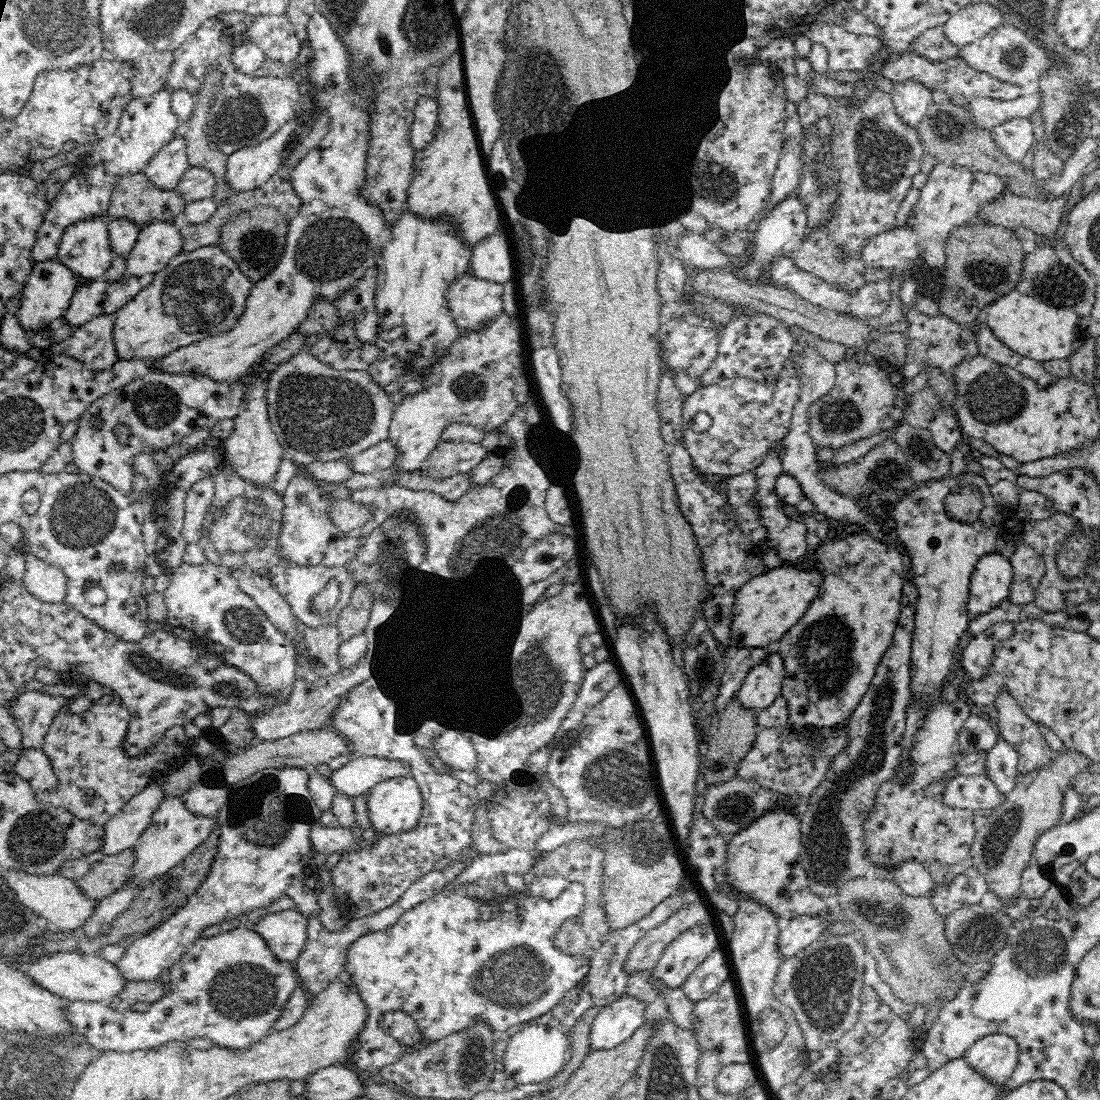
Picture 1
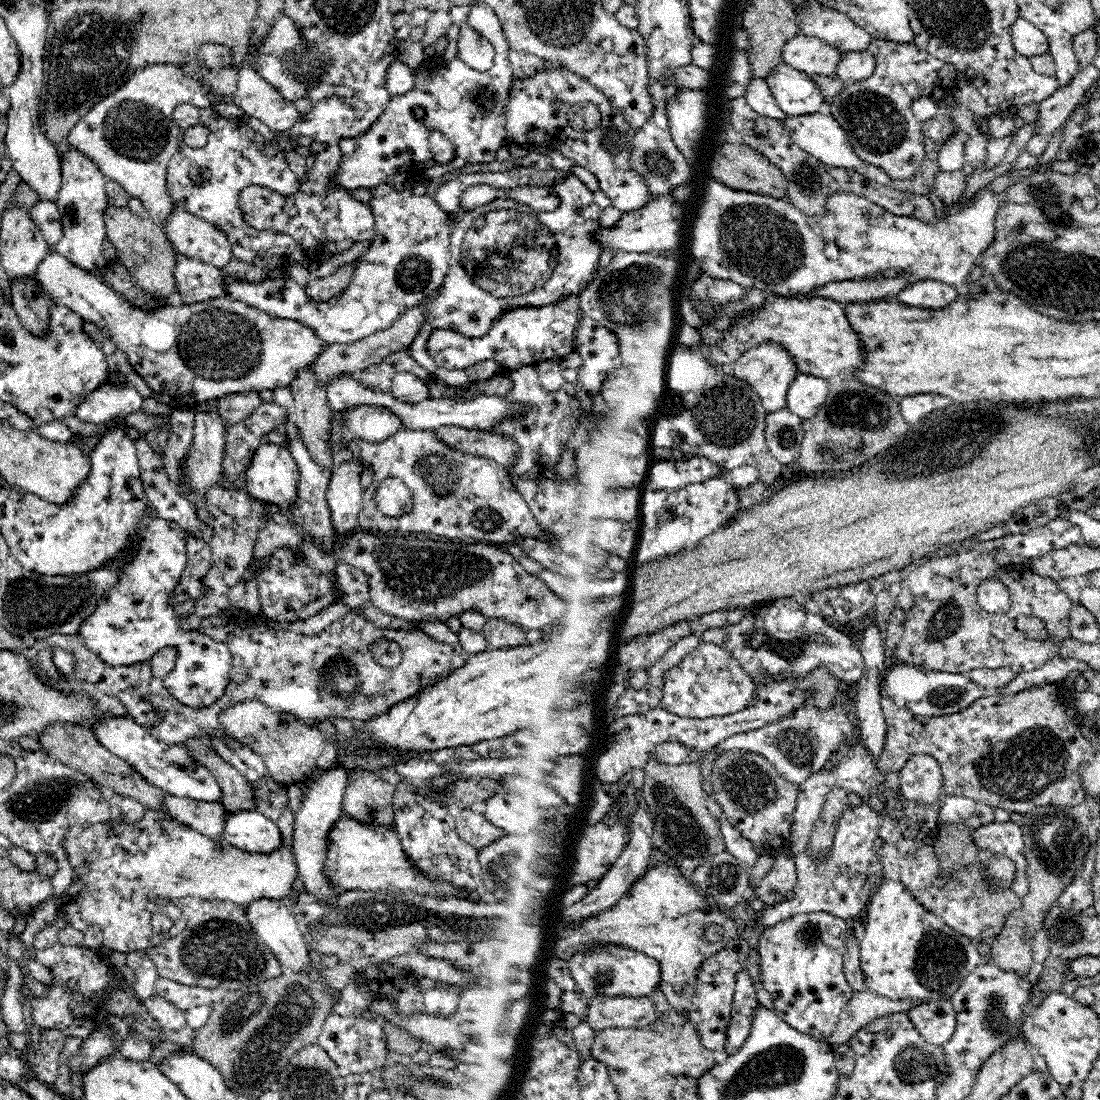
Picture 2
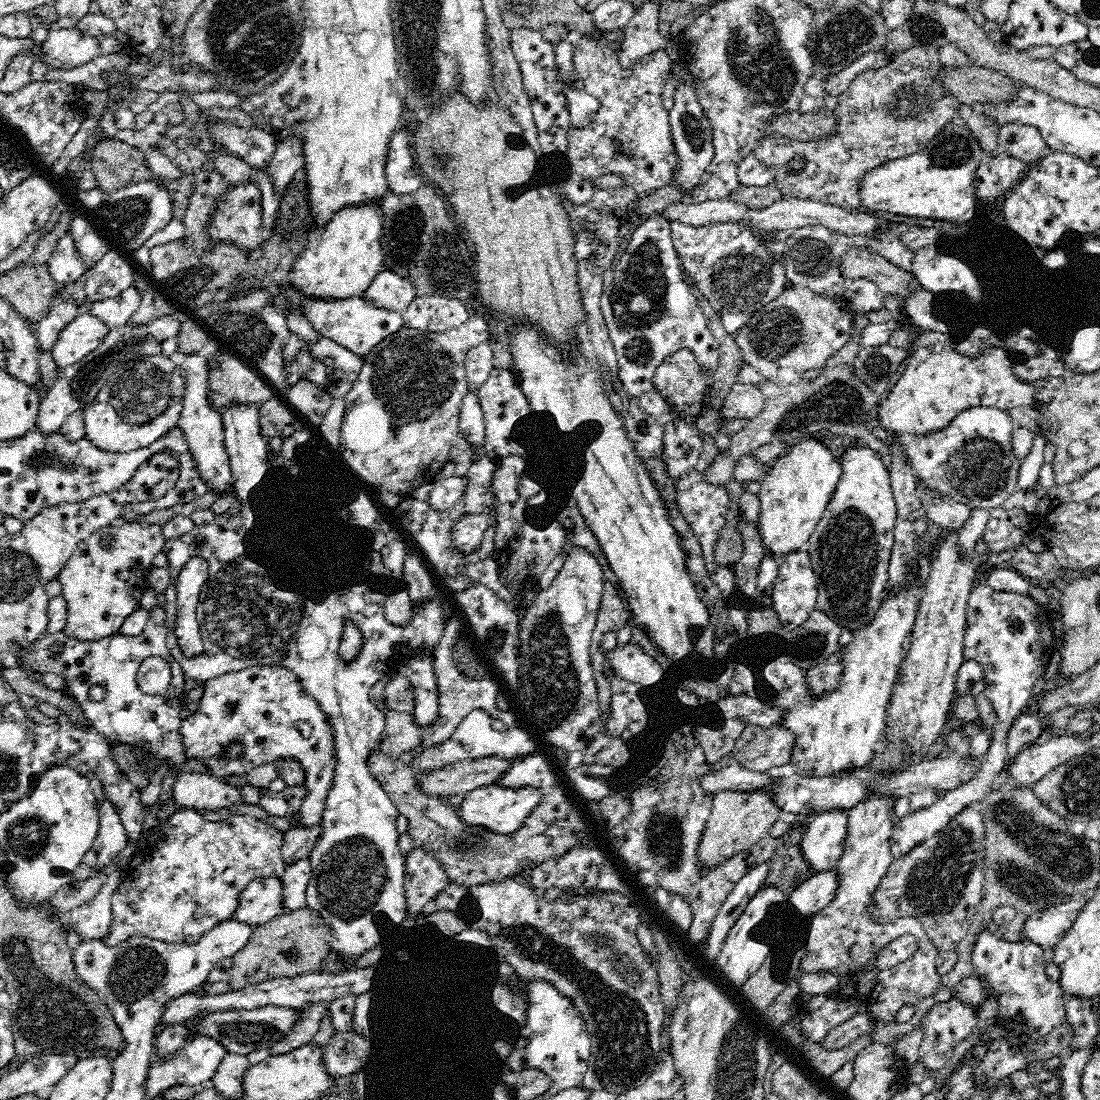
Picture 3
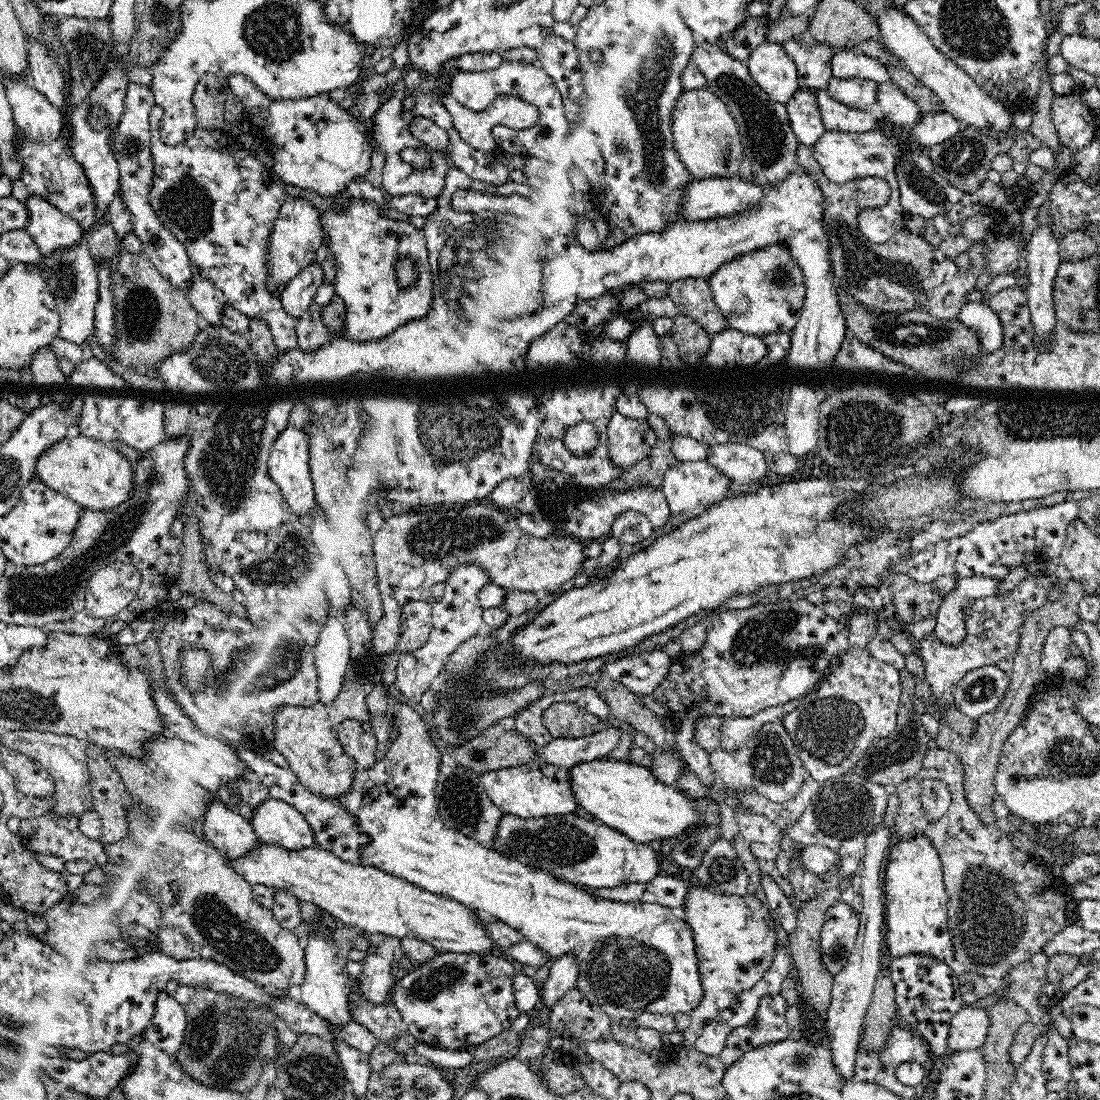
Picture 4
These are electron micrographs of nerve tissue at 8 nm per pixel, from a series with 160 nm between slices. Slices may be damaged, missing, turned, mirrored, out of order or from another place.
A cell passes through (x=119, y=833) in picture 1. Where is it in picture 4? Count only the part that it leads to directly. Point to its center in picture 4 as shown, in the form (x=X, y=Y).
(x=206, y=297)

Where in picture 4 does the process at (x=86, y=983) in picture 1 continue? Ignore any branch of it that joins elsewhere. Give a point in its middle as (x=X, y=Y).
(x=24, y=317)

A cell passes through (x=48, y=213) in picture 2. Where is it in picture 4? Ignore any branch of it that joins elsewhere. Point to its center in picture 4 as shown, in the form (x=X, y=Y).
(x=17, y=246)

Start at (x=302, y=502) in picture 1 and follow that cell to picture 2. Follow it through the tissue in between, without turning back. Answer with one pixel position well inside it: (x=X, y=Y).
(x=522, y=336)

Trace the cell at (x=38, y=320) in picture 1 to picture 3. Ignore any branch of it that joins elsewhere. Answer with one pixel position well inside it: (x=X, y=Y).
(x=3, y=408)

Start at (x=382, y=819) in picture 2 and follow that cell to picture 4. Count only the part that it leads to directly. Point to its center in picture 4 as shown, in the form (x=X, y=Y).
(x=360, y=745)

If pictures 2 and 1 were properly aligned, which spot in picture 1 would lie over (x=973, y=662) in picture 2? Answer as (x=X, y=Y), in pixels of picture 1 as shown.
(x=768, y=168)

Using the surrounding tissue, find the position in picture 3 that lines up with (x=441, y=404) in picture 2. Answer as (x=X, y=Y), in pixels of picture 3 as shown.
(x=411, y=659)

